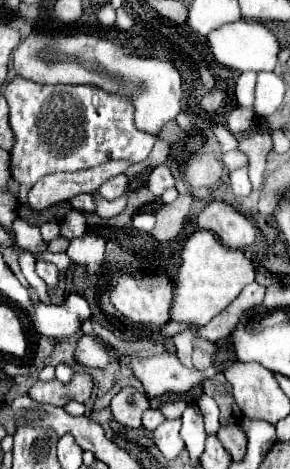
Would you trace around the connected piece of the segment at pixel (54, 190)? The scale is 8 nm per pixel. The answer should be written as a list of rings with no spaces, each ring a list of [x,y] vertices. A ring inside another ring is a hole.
[[[106,162],[94,168],[78,170],[78,172],[58,172],[38,180],[28,190],[28,208],[30,210],[44,210],[52,204],[68,202],[70,198],[82,192],[94,192],[102,182],[108,178],[122,174],[130,164],[128,162]]]

